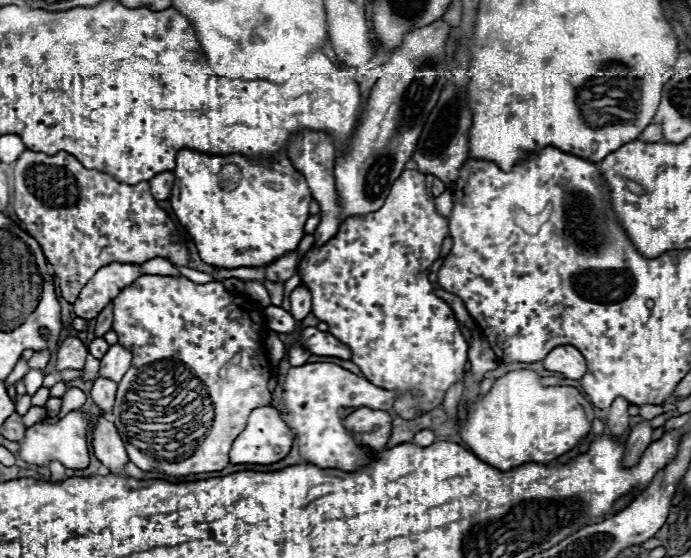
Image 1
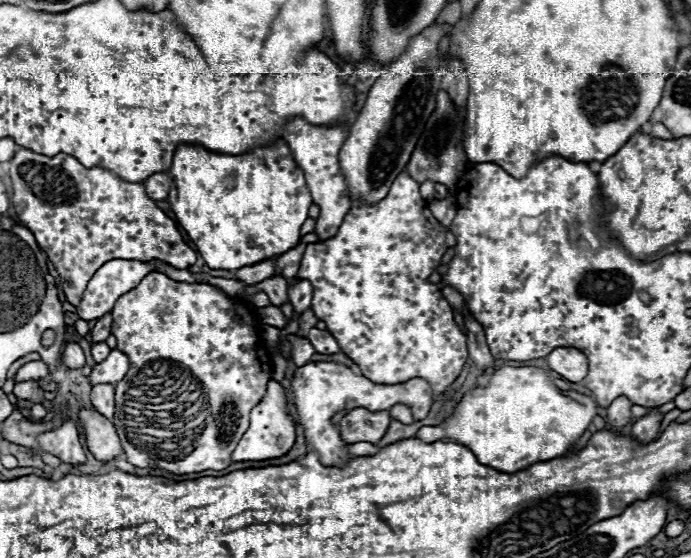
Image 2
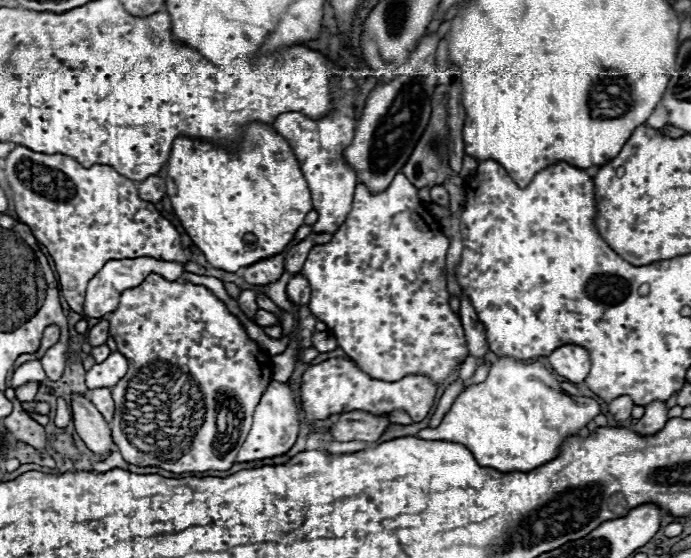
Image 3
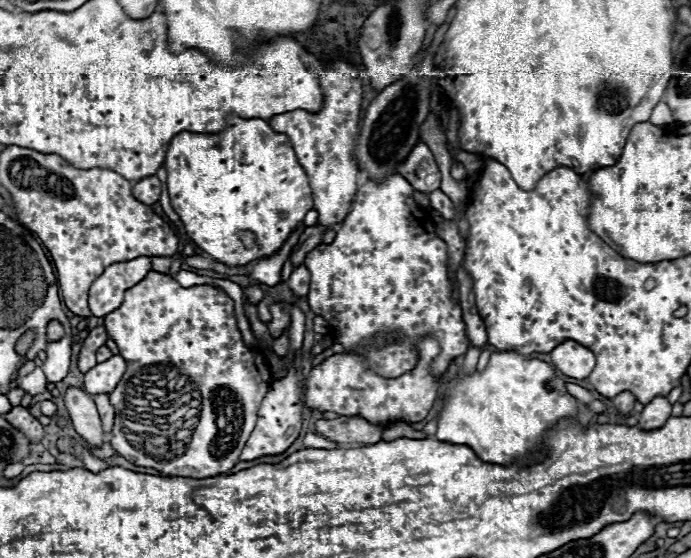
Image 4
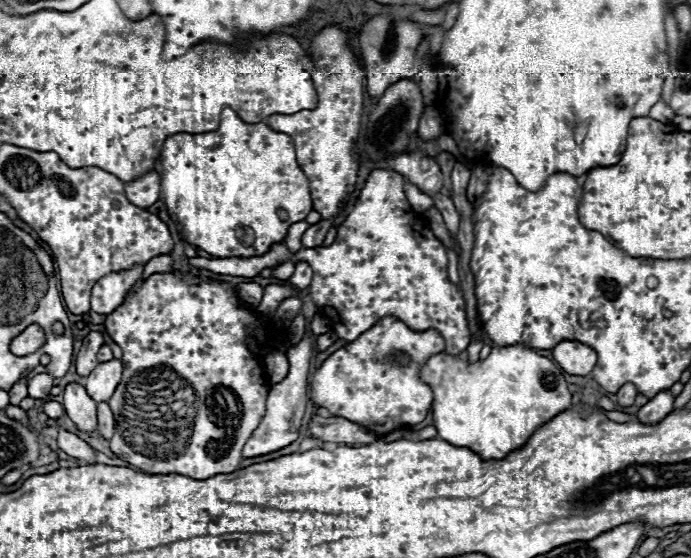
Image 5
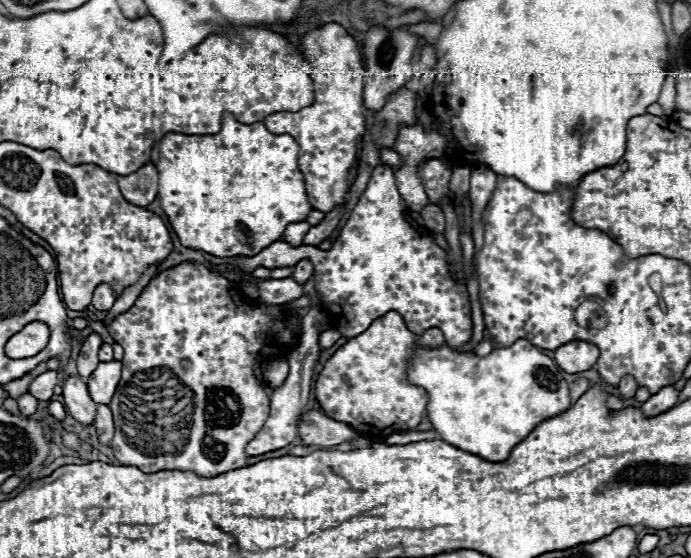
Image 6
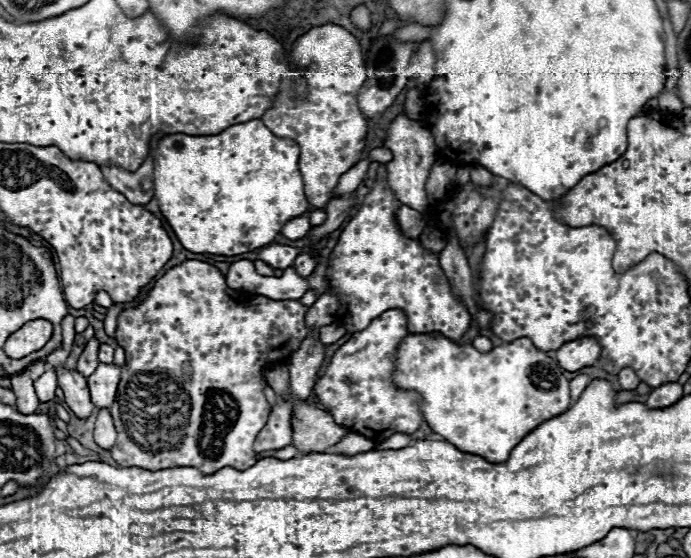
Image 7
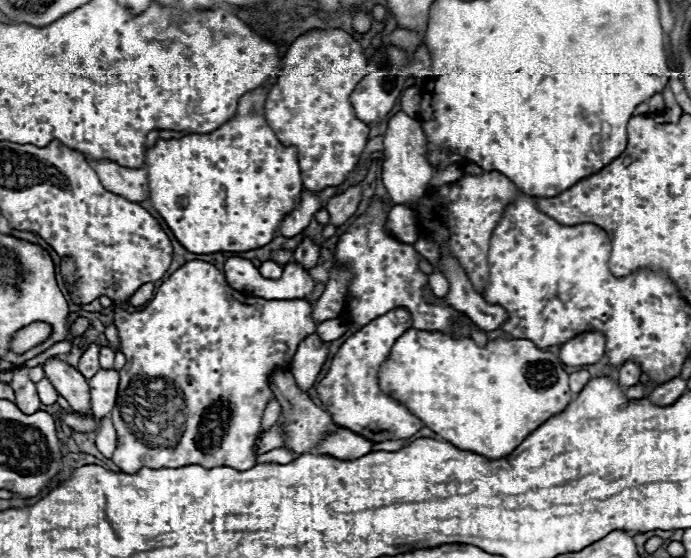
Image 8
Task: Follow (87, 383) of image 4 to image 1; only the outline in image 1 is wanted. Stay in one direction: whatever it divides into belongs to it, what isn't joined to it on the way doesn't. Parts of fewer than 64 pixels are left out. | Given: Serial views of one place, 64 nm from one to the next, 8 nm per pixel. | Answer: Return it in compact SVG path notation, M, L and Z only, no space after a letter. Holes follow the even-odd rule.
M112 344L110 350L104 354L104 358L100 360L98 376L106 376L112 378L114 382L120 382L120 378L130 368L130 362L132 362L132 352L122 344Z

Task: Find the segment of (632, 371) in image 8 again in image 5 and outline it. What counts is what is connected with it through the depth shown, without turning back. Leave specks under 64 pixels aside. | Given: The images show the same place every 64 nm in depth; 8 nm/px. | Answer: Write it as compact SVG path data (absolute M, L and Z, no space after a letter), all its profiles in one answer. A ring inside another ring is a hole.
M626 384L626 386L622 386L618 392L616 392L616 396L614 396L614 400L616 400L616 404L618 406L622 406L622 408L630 408L632 404L634 404L634 398L636 398L636 388L632 386L632 384Z

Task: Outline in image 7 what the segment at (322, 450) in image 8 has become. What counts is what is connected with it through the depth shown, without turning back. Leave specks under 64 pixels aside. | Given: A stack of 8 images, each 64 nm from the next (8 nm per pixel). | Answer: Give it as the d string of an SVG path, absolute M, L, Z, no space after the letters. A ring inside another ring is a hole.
M350 432L348 436L344 436L336 446L334 446L334 452L340 452L340 454L358 454L358 452L368 452L374 448L374 442L360 436L360 434L354 434Z

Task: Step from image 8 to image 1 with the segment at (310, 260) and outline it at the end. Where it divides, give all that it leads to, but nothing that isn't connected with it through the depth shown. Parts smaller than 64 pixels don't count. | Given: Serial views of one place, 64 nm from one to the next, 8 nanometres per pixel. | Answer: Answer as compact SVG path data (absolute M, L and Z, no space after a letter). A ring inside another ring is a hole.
M298 286L292 294L290 294L290 314L300 322L304 320L308 314L310 314L310 308L312 308L312 296L308 294L308 288L306 286Z

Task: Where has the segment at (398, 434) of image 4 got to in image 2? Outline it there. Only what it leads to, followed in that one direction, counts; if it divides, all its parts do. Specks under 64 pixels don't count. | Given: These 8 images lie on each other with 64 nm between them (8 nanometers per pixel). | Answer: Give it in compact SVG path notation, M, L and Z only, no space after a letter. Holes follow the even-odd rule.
M504 366L494 372L488 388L476 388L468 392L460 400L460 404L454 408L452 416L442 426L434 426L434 428L424 426L418 430L416 438L426 444L442 440L442 438L454 438L456 442L468 446L482 464L496 468L500 472L516 472L516 470L528 468L530 464L546 462L546 460L562 456L592 424L592 418L596 416L596 408L598 406L594 402L584 406L572 400L564 390L552 384L552 380L546 376L544 370L536 366L522 366L522 368Z

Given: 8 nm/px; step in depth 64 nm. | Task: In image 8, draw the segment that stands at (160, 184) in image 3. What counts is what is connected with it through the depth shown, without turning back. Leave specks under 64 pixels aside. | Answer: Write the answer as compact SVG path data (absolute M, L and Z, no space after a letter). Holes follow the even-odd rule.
M88 158L88 162L94 166L94 170L100 176L100 182L106 186L106 190L120 194L124 198L128 198L130 202L142 202L150 196L150 188L148 188L148 168L124 168L118 166L116 162L110 160L92 160Z

